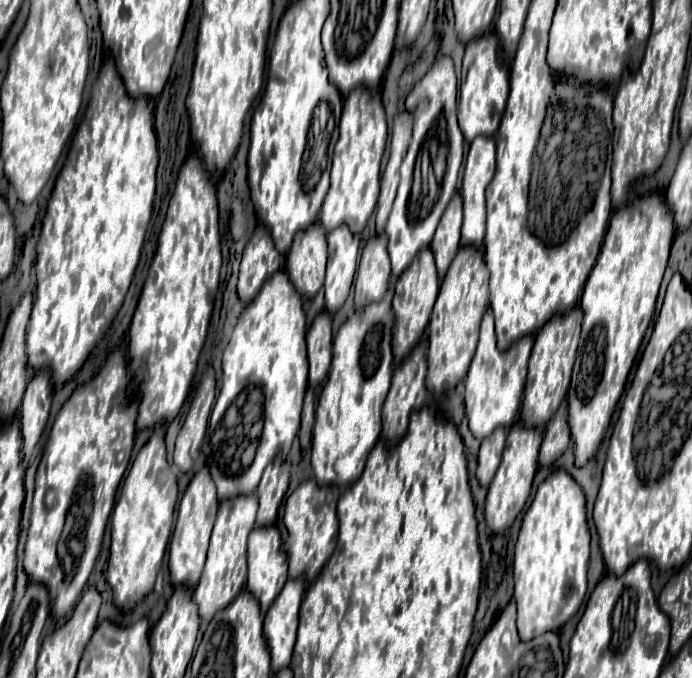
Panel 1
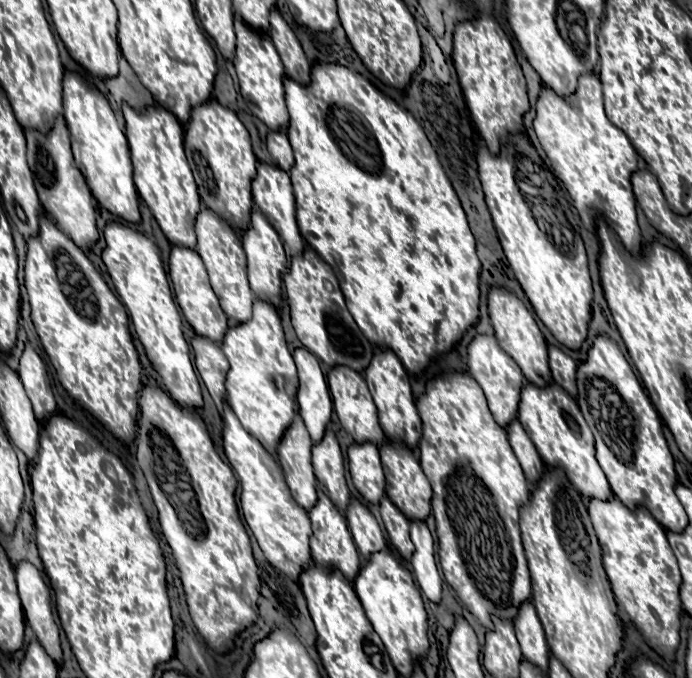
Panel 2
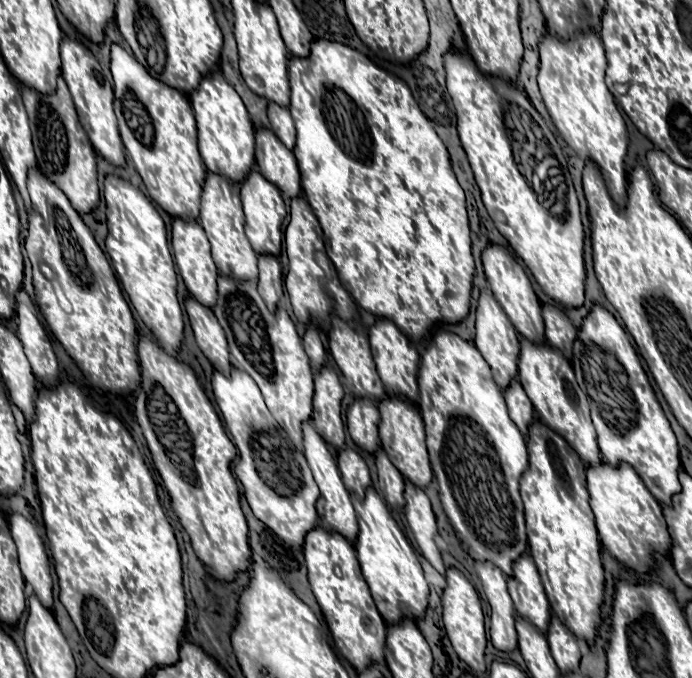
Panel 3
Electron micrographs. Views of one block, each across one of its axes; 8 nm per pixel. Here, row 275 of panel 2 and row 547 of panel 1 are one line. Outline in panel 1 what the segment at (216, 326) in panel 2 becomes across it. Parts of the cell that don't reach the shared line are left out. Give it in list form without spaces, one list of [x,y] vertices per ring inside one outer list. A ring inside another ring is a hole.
[[[202,468],[188,484],[180,506],[178,506],[178,518],[176,518],[176,528],[170,540],[170,578],[174,586],[186,586],[194,590],[194,586],[200,580],[204,560],[206,560],[206,550],[208,550],[208,540],[210,532],[214,526],[216,518],[216,508],[218,508],[218,498],[216,498],[216,488],[210,478],[208,468]]]

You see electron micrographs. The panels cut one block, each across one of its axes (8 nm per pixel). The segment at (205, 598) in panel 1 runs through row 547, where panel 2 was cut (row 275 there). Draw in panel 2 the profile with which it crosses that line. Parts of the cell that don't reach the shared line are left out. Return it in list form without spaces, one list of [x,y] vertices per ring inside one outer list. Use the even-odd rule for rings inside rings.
[[[202,204],[202,210],[196,216],[196,234],[198,234],[198,244],[196,244],[196,252],[202,256],[212,288],[216,292],[216,296],[220,298],[220,306],[222,310],[230,316],[236,318],[240,322],[250,320],[250,312],[252,312],[252,304],[254,304],[254,292],[248,286],[248,278],[246,278],[246,254],[242,250],[242,242],[238,238],[238,234],[226,224],[224,218],[220,218],[218,214],[214,214],[208,206]]]

